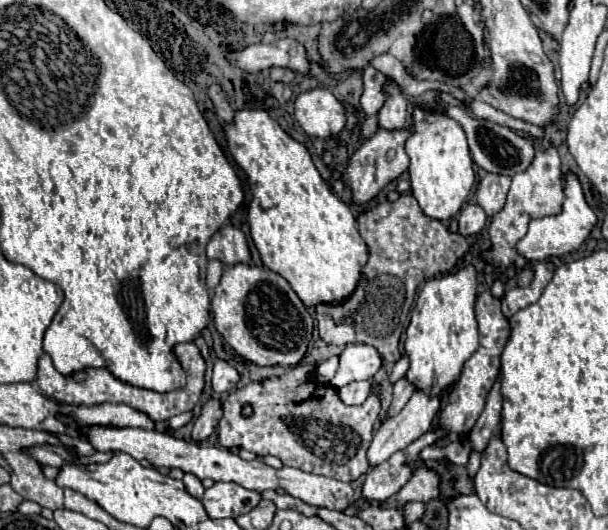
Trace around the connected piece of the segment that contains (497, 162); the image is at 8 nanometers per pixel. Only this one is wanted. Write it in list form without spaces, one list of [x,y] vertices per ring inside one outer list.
[[[436,106],[436,110],[444,110],[450,118],[454,118],[456,122],[460,122],[460,126],[464,128],[466,136],[468,136],[468,146],[472,152],[474,162],[486,170],[486,172],[494,172],[494,174],[504,174],[504,176],[514,176],[518,172],[524,172],[524,168],[528,168],[528,164],[534,160],[536,152],[532,146],[532,140],[526,140],[518,134],[514,134],[510,128],[498,126],[494,122],[486,122],[486,120],[476,120],[472,118],[468,112],[464,112],[460,106]]]

